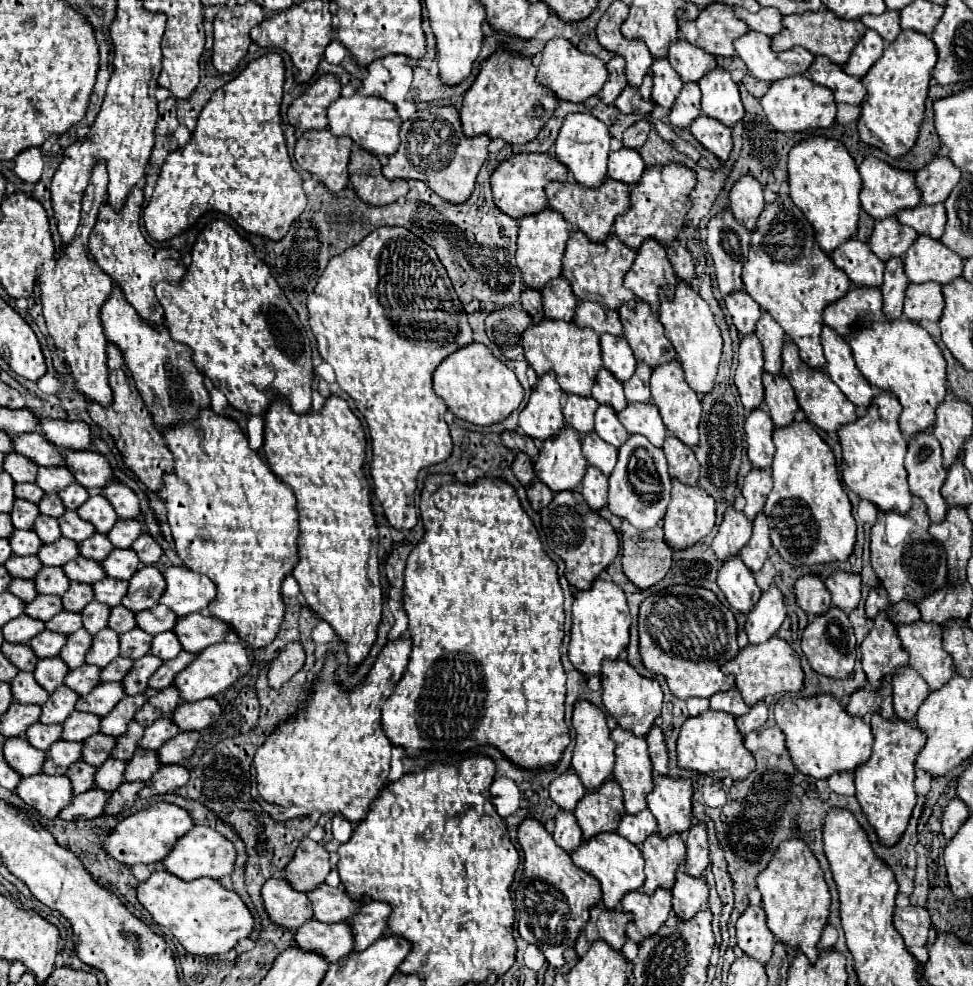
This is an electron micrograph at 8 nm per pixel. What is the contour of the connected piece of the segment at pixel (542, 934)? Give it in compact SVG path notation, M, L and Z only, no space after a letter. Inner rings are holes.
M526 817L520 823L518 843L524 851L524 877L514 883L512 901L520 937L540 947L548 965L562 967L564 949L576 941L588 921L588 907L600 903L600 883L592 873L576 867L570 855L554 841L552 833L548 833L536 819Z

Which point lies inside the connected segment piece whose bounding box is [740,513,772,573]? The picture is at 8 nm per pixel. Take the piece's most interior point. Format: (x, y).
(753, 555)

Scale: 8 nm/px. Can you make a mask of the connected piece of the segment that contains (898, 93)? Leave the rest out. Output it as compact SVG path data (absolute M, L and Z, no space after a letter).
M904 29L890 45L886 45L882 57L862 79L868 91L858 119L860 139L864 143L880 147L890 157L902 157L908 149L912 149L924 119L924 101L928 97L928 85L936 59L938 51L934 41L918 31Z

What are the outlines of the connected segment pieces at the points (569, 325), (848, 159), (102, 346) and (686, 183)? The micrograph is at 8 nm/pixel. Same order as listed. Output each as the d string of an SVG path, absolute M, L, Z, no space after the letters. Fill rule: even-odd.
M542 319L542 321L532 323L522 333L522 347L524 347L526 361L534 367L536 375L544 375L546 371L554 371L564 393L590 395L590 387L592 387L596 373L602 365L600 341L598 341L598 335L594 329L580 327L574 321Z
M810 135L796 143L788 153L788 183L792 201L802 209L806 219L810 219L818 245L826 253L856 233L862 179L856 161L842 141L824 135Z
M100 161L92 167L90 183L82 197L82 217L76 229L76 239L72 239L64 247L64 255L56 259L54 269L44 271L40 269L40 299L44 305L44 319L46 327L56 343L56 347L64 349L66 363L70 365L70 373L76 379L78 389L92 401L100 405L108 405L112 401L112 391L108 387L108 367L106 367L106 337L100 321L100 307L108 299L112 291L112 279L106 271L98 267L90 249L86 247L86 239L96 223L98 207L106 201L106 187L108 187L108 171L106 163Z
M680 163L644 169L642 179L630 185L630 209L616 219L614 235L618 235L618 239L634 249L638 249L648 237L660 241L666 247L672 239L678 237L678 229L684 225L684 215L690 209L688 193L694 185L696 173Z

